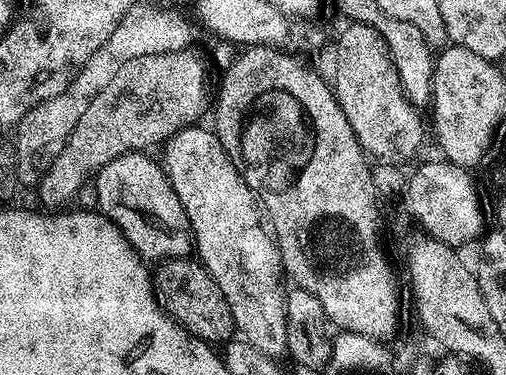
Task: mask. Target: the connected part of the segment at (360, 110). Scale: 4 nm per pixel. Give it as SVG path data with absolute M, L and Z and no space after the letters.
M354 22L347 26L336 50L336 97L365 153L379 164L404 166L419 152L424 142L423 115L406 98L393 56L382 34L368 24Z

